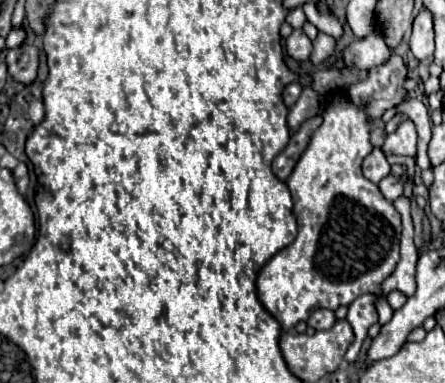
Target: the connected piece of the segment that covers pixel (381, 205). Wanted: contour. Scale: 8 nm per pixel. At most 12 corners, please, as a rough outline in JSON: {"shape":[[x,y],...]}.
{"shape":[[333,95],[287,187],[299,233],[257,277],[285,331],[381,283],[401,215],[365,179],[365,107]]}

